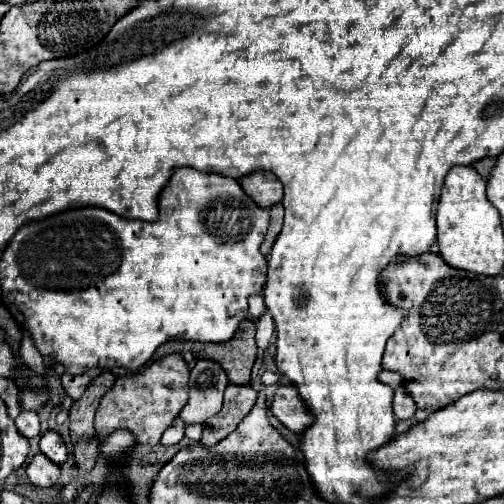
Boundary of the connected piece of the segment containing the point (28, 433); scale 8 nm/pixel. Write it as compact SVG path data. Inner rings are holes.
M22 411L16 417L16 427L28 439L40 435L40 419L38 419L38 413L36 411Z

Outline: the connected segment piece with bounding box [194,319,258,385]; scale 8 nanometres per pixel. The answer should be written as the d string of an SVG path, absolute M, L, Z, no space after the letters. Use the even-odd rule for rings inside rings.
M252 319L240 323L236 335L226 343L202 343L194 345L194 355L198 359L212 359L222 365L230 383L248 385L250 369L256 361L256 341L254 341L256 325Z

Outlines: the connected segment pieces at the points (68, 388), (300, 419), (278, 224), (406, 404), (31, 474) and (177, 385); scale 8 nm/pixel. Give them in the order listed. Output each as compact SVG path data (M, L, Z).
M96 369L96 371L90 371L90 373L84 373L84 375L68 375L68 373L62 373L62 375L60 375L60 381L62 381L64 391L66 391L72 399L76 399L78 395L82 395L82 393L86 391L90 379L96 377L98 373L100 373L98 369Z
M278 385L276 393L270 399L270 413L290 431L294 433L302 433L306 429L306 425L310 425L312 417L308 417L308 411L302 403L302 399L296 393L296 387L292 389L292 385Z
M278 203L278 205L274 205L274 207L270 209L270 227L268 227L268 233L266 233L264 243L262 243L262 253L264 253L264 255L270 253L270 249L272 249L274 241L276 241L280 229L282 229L282 219L284 219L284 209L282 209L282 205Z
M398 387L396 395L394 395L394 413L396 413L396 417L398 419L412 419L414 411L416 411L414 399L406 393L404 387Z
M38 453L28 461L26 473L28 473L28 479L32 485L50 487L50 485L58 483L58 479L60 479L60 465L56 465L48 457L44 457L44 453Z
M172 353L154 361L148 369L120 377L112 389L102 397L100 407L96 411L96 433L98 439L108 439L116 429L128 429L136 443L146 447L156 447L160 443L162 433L172 425L180 409L188 399L188 365L182 355Z

